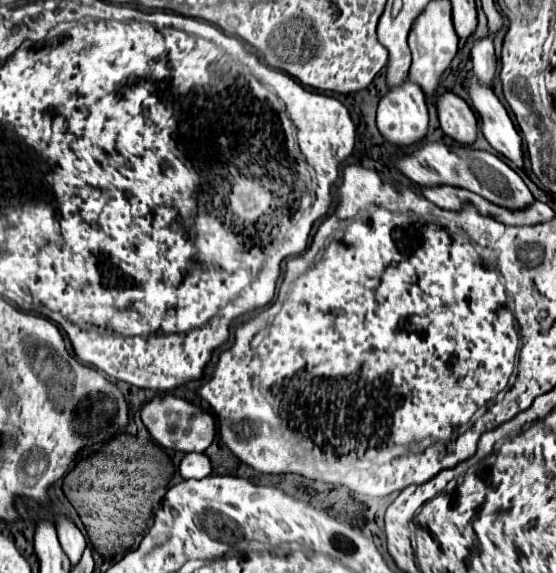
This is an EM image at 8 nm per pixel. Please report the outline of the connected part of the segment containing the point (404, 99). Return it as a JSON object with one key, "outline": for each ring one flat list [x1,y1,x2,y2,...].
{"outline":[[409,77,381,97,377,127,391,145,417,143,429,125,425,95]]}

